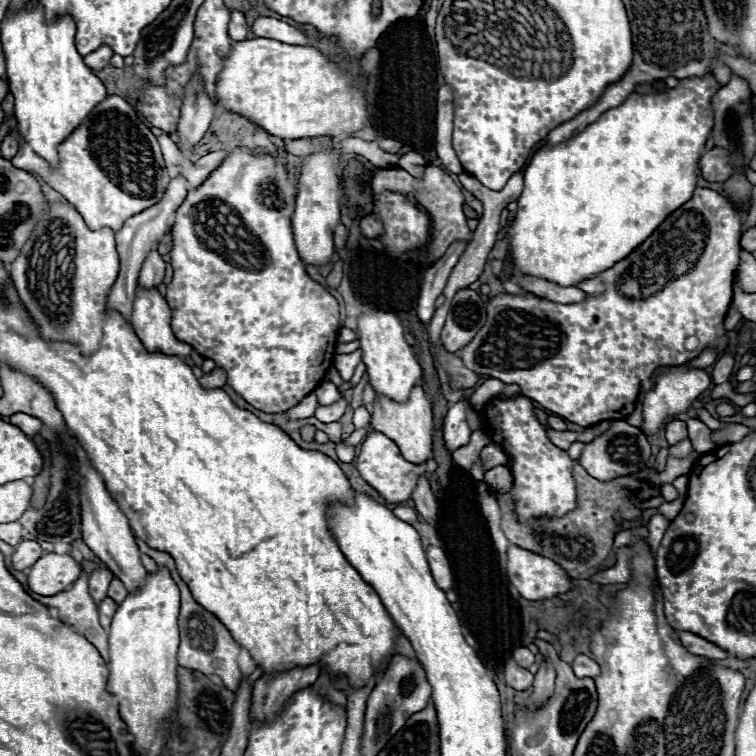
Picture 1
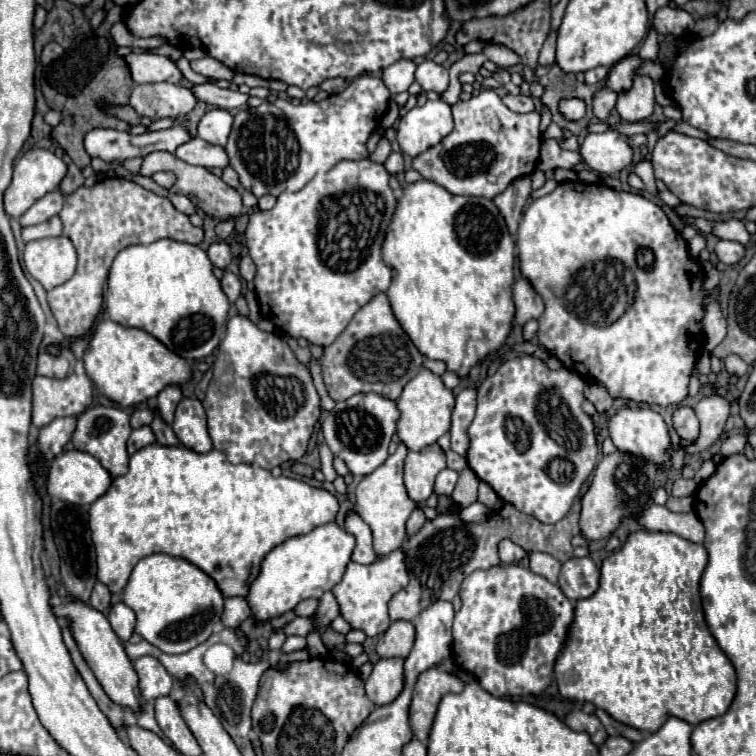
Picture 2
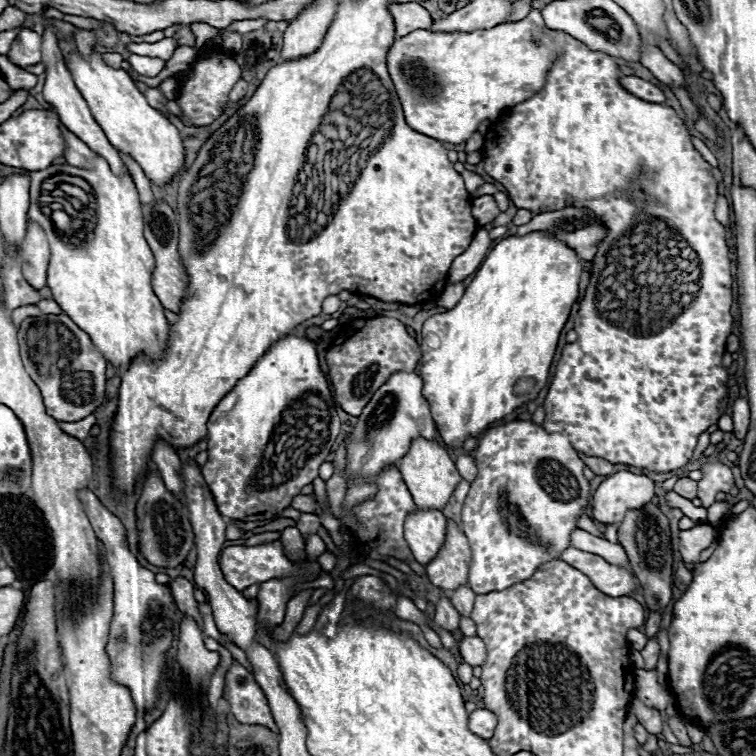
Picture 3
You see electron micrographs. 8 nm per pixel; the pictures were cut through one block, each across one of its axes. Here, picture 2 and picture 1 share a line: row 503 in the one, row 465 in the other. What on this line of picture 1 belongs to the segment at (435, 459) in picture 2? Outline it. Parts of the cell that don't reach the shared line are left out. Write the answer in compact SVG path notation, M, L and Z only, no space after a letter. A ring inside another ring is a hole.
M416 386L408 398L406 404L388 400L384 396L376 396L374 400L374 412L372 412L372 422L376 432L386 434L390 440L394 440L402 452L402 456L420 466L426 464L426 460L432 458L432 434L434 434L434 422L432 422L432 406L424 398L424 392L420 386Z

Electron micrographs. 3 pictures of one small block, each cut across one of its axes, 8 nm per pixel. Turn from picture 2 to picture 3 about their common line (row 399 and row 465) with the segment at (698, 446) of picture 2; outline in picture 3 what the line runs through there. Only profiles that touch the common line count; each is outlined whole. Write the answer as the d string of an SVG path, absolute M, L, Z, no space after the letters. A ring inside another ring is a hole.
M720 462L702 464L700 470L704 472L704 478L698 482L698 498L702 500L702 506L708 508L716 502L718 492L730 492L734 486L734 476L730 468Z

